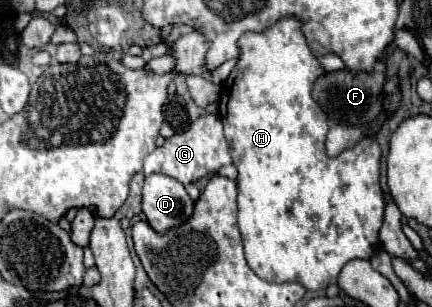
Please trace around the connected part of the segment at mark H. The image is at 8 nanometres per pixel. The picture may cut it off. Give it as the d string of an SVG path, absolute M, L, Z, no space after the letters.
M285 16L281 20L277 20L273 26L269 26L263 32L245 32L239 38L239 58L237 64L231 72L233 76L233 84L229 88L229 98L227 104L219 110L219 118L223 122L225 128L225 138L229 140L229 148L231 148L231 156L233 156L233 164L239 170L237 176L237 202L239 202L239 230L243 236L243 246L245 246L245 258L247 264L251 266L251 270L267 280L267 282L299 282L303 284L307 290L321 290L327 288L331 284L337 284L337 276L339 270L355 258L367 260L371 258L371 254L377 250L377 240L379 240L379 228L383 222L383 190L381 190L381 174L379 174L379 160L381 160L381 148L377 144L377 140L373 138L363 138L359 140L353 148L343 150L339 156L329 158L325 154L325 136L327 136L327 116L323 114L323 110L319 108L319 104L311 98L311 90L313 90L313 82L325 72L323 66L319 64L317 56L313 56L313 52L307 46L307 40L301 32L303 22L295 16Z

